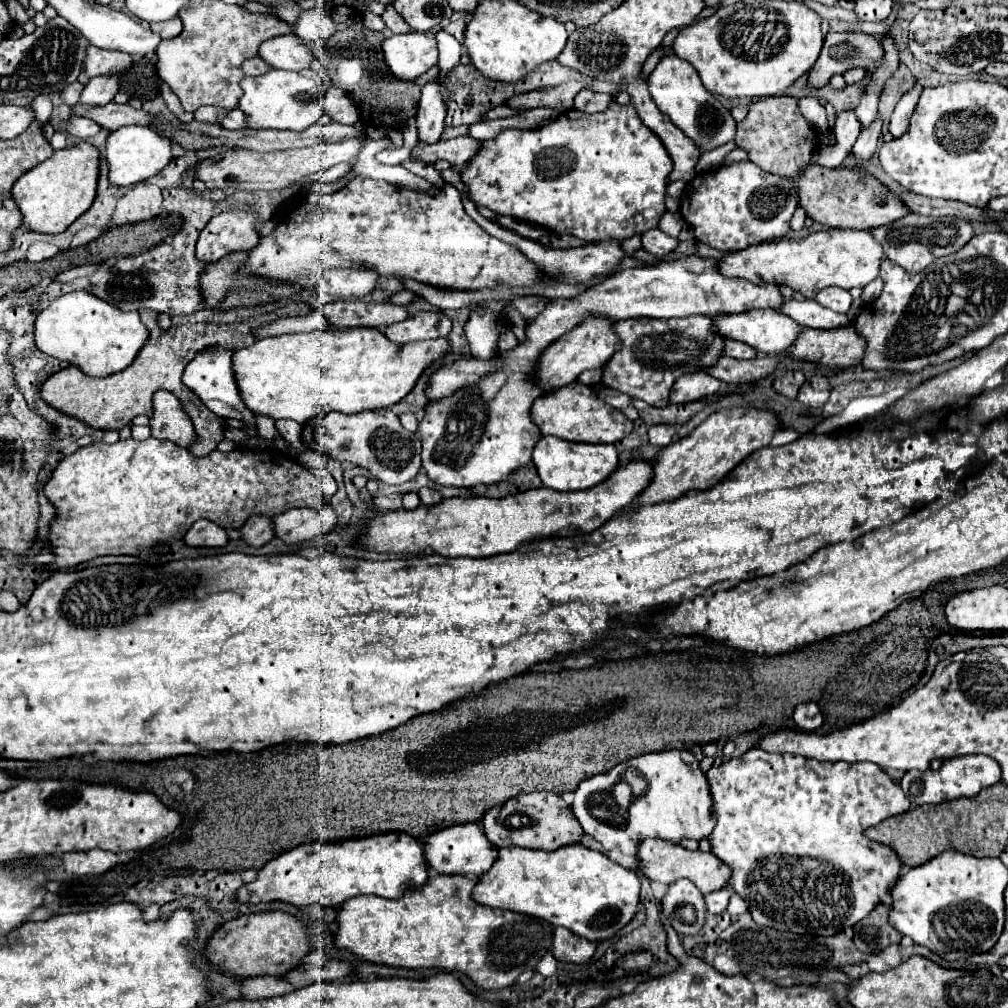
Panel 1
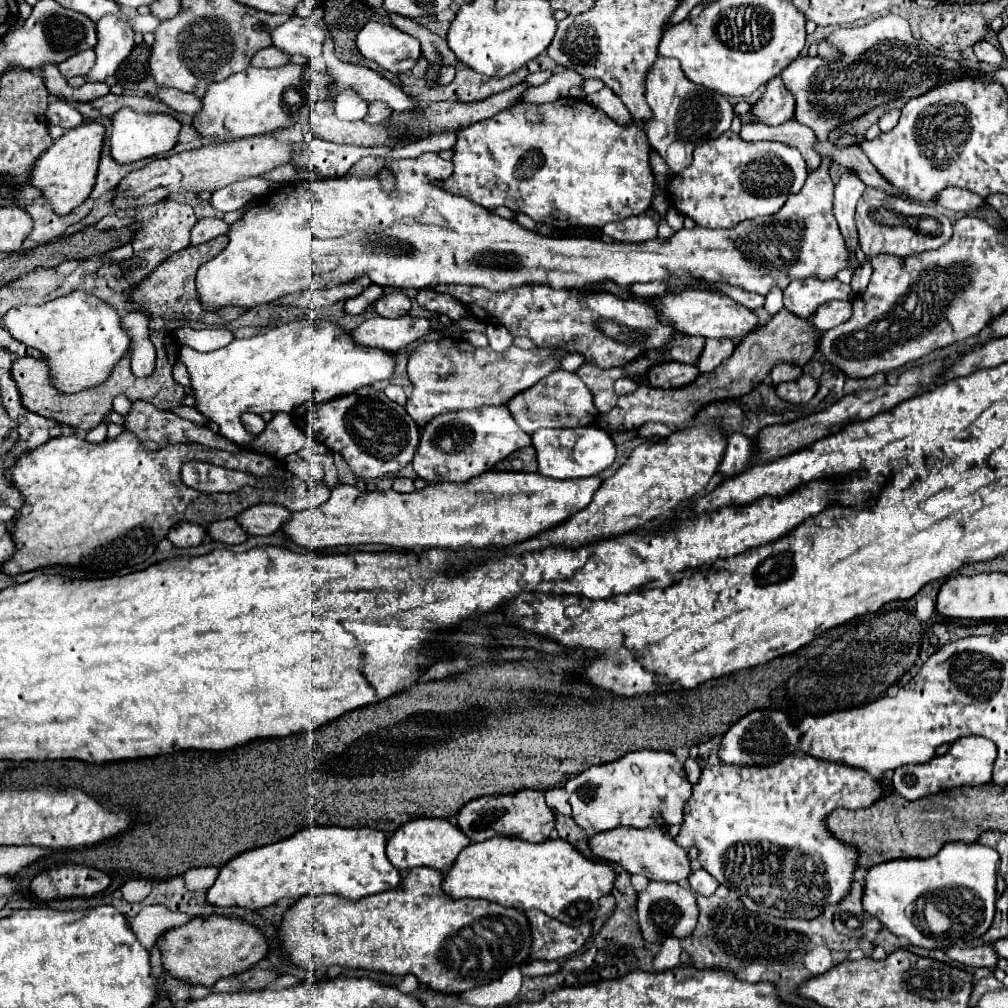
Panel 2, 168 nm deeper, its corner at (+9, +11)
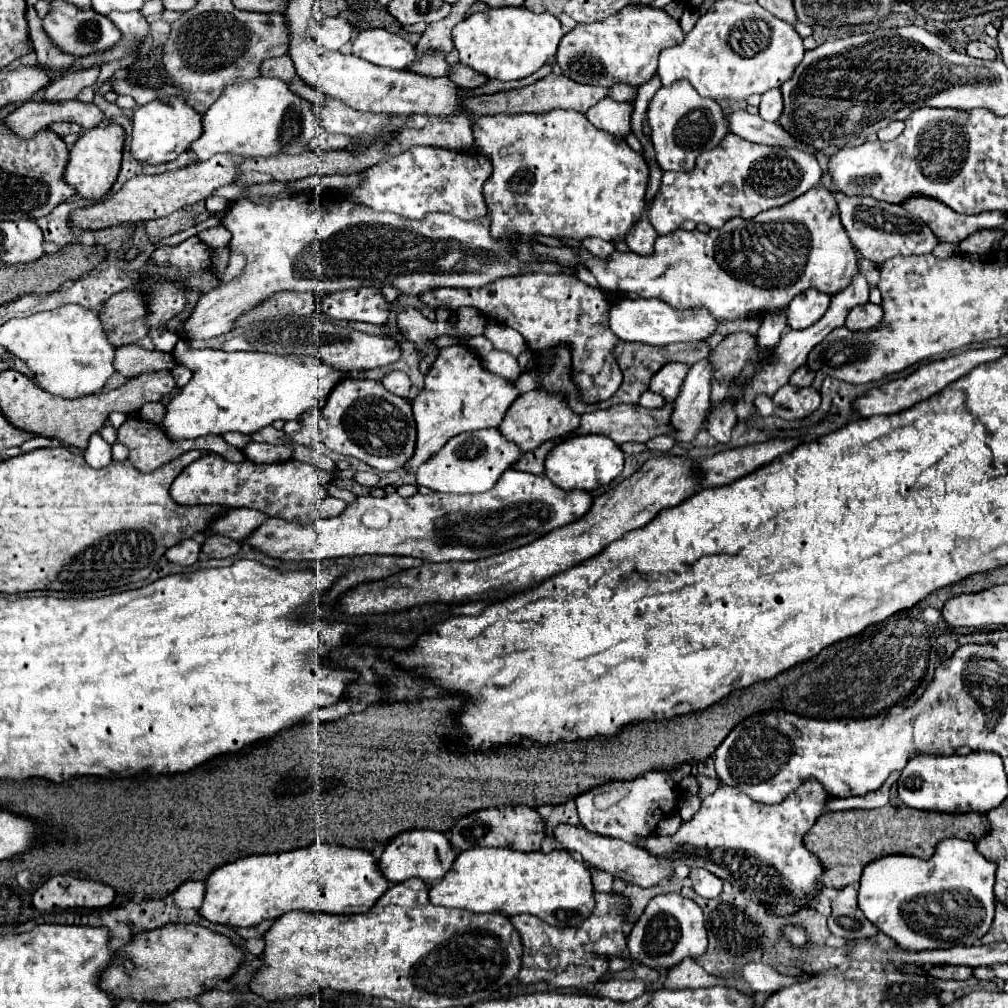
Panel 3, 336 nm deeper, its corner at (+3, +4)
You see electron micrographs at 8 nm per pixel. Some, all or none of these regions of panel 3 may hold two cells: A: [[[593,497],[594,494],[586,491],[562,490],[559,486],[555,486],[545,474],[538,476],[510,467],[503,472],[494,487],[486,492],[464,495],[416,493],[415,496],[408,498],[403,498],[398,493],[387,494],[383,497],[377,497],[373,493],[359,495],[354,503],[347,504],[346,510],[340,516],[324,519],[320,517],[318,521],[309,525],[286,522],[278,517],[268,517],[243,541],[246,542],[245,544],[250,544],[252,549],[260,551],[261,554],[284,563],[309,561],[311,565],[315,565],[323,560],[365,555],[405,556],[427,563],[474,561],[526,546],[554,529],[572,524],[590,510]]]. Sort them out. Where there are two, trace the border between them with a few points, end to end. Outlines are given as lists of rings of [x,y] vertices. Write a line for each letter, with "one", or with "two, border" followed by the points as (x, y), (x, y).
A: one

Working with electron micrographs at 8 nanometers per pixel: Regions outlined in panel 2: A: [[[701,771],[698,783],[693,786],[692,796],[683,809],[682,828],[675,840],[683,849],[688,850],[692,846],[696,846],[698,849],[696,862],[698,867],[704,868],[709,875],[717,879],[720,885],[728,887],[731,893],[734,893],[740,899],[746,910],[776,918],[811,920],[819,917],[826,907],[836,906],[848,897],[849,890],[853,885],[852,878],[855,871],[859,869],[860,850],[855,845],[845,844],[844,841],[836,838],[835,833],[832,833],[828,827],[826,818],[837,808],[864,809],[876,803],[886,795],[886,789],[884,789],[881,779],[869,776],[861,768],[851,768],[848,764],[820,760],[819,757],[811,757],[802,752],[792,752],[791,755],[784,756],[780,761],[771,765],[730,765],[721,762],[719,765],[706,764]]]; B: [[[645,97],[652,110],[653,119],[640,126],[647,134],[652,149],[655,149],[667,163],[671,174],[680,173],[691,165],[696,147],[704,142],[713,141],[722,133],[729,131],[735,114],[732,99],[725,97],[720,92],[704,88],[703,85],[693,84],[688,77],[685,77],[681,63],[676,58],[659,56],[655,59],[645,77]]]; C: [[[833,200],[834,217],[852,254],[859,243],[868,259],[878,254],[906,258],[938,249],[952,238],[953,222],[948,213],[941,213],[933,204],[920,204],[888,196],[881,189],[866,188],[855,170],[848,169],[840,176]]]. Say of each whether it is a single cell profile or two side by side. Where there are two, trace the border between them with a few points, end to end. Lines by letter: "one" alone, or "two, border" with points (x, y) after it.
A: one
B: one
C: two, border (867, 188), (859, 197), (854, 212), (856, 235), (859, 242)

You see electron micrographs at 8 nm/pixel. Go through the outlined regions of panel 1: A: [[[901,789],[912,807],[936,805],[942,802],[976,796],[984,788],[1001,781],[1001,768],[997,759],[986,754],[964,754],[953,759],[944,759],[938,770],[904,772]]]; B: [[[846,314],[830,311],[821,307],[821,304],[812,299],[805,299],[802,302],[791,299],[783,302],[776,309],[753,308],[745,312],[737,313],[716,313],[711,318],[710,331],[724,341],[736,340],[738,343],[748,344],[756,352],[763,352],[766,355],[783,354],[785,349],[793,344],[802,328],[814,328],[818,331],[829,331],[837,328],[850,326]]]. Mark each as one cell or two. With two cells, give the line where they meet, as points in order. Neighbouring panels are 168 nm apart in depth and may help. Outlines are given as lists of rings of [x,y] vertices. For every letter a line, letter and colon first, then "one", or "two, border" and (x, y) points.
A: one
B: two, border (775, 310), (786, 315), (802, 327)

